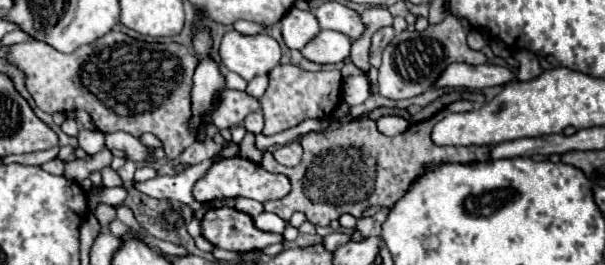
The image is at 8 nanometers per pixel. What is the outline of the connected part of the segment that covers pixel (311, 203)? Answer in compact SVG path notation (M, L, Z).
M455 101L449 107L441 109L431 119L411 125L397 137L385 137L377 131L373 119L363 121L345 121L333 125L325 131L311 131L299 139L303 147L303 157L297 167L279 165L273 159L271 151L263 151L261 167L271 173L289 175L291 193L279 201L265 203L265 211L279 215L289 223L291 215L301 211L307 221L313 225L327 227L331 221L337 221L341 215L349 213L355 219L371 217L381 207L391 209L407 191L409 183L421 175L423 165L427 163L477 163L489 159L489 145L485 147L437 147L431 141L433 125L449 113L471 111L471 101Z

